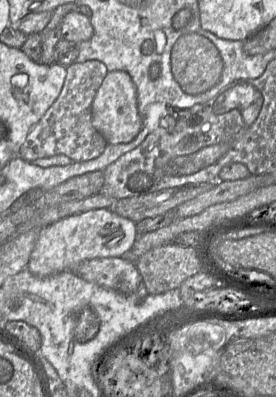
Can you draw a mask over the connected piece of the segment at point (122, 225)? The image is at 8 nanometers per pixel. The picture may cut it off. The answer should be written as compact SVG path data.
M93 209L71 215L40 230L28 269L34 275L45 277L70 271L85 260L122 257L133 247L137 237L136 222L118 215L111 209Z

